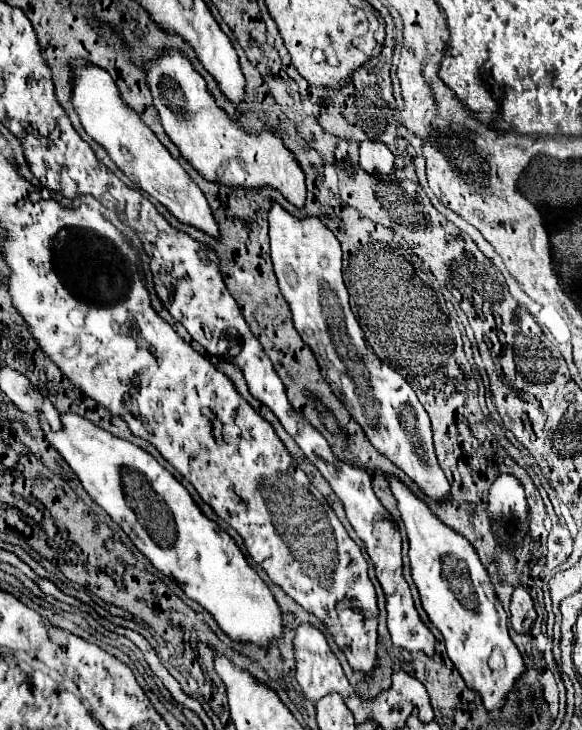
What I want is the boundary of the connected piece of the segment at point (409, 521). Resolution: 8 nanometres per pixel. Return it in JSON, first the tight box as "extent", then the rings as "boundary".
{"extent":[391,480,527,712],"boundary":[[[393,480],[391,488],[393,488],[393,494],[397,498],[397,506],[399,506],[399,512],[403,516],[405,528],[407,528],[411,574],[413,574],[413,582],[415,582],[419,596],[421,596],[421,606],[427,612],[431,624],[443,634],[447,654],[449,654],[451,662],[455,664],[455,668],[459,670],[459,674],[463,676],[467,688],[471,688],[473,692],[477,692],[481,696],[487,712],[501,710],[507,696],[515,690],[517,680],[527,672],[527,666],[525,666],[521,652],[517,650],[517,646],[509,638],[507,614],[505,614],[505,610],[495,594],[495,588],[489,580],[489,574],[485,572],[475,548],[461,534],[453,532],[451,528],[445,528],[445,524],[441,524],[431,514],[429,506],[423,500],[419,500],[417,496],[413,496],[413,492],[409,488],[405,488],[405,484],[401,484],[399,480]]]}

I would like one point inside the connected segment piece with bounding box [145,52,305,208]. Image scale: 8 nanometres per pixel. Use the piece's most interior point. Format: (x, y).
(217, 147)

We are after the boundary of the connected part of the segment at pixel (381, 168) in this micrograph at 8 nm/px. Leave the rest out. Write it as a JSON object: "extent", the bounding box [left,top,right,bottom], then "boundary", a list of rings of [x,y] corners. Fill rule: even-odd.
{"extent":[359,142,393,176],"boundary":[[[365,142],[359,144],[361,158],[359,166],[371,176],[383,176],[393,172],[393,154],[383,142]]]}

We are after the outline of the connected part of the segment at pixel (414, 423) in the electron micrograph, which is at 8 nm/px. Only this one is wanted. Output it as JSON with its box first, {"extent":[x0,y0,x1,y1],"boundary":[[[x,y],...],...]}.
{"extent":[269,202,451,502],"boundary":[[[273,202],[269,210],[269,238],[271,238],[271,262],[273,272],[277,276],[277,284],[281,288],[283,298],[289,304],[289,310],[293,314],[293,324],[299,336],[305,340],[305,344],[311,348],[311,352],[317,358],[317,364],[321,368],[321,376],[331,386],[331,392],[337,394],[337,398],[345,404],[349,414],[357,424],[361,424],[361,430],[365,432],[367,440],[381,452],[385,458],[389,458],[399,470],[403,470],[417,486],[419,490],[437,502],[449,502],[451,500],[451,484],[441,470],[435,448],[433,448],[433,436],[431,436],[431,422],[417,400],[413,388],[407,384],[407,380],[395,372],[391,366],[383,364],[373,348],[367,344],[365,334],[353,316],[349,308],[349,292],[341,278],[341,246],[337,238],[321,224],[319,218],[305,218],[297,220],[289,212],[285,212],[277,202]]]}

